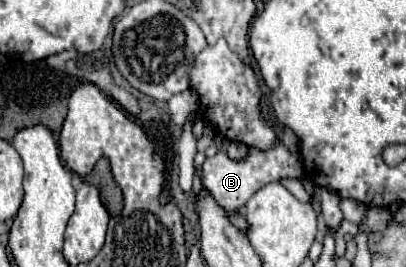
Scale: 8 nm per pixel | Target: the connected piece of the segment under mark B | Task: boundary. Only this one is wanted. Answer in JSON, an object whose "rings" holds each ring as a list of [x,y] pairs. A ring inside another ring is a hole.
{"rings":[[[281,141],[275,143],[275,147],[261,151],[255,147],[249,147],[247,155],[243,159],[231,159],[225,151],[219,151],[215,157],[207,157],[203,163],[203,185],[215,201],[227,209],[229,213],[239,211],[249,197],[265,187],[267,183],[279,183],[281,179],[299,179],[303,175],[303,157],[299,153],[291,153]]]}

